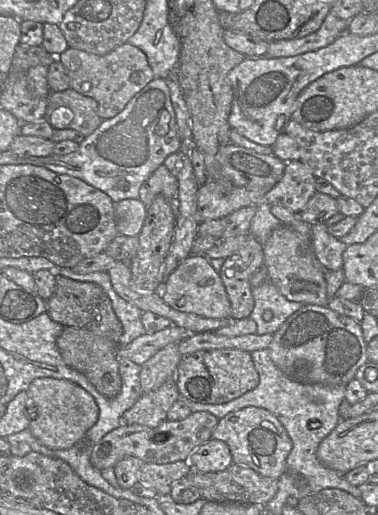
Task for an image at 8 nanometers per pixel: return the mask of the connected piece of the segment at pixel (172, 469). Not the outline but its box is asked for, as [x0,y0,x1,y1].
[139,457,193,498]

